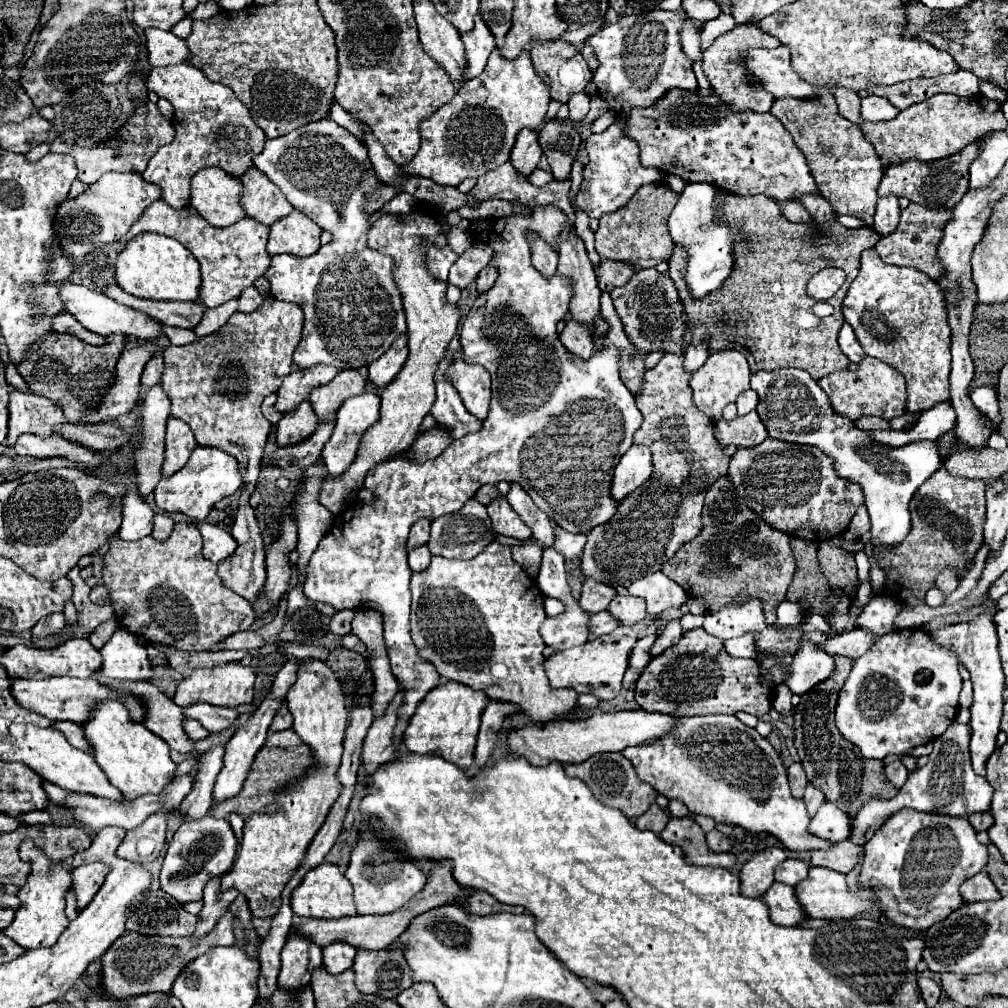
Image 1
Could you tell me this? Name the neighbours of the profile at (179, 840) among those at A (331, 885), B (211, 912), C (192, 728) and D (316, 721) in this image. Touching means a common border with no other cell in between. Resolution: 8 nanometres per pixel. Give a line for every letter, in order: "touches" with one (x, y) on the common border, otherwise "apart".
A: apart
B: touches (207, 883)
C: apart
D: touches (234, 860)

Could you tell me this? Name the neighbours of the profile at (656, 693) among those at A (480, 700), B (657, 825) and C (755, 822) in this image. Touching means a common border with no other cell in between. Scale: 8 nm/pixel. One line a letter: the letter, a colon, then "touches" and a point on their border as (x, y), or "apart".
A: apart
B: apart
C: touches (707, 715)

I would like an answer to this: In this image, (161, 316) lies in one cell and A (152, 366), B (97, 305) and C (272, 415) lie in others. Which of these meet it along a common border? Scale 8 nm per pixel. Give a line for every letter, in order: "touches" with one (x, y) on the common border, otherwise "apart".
A: apart
B: touches (131, 307)
C: apart

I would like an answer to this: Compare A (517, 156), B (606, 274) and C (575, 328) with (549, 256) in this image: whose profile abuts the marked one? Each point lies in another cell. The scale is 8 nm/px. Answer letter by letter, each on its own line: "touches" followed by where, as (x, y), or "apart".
A: apart
B: apart
C: apart

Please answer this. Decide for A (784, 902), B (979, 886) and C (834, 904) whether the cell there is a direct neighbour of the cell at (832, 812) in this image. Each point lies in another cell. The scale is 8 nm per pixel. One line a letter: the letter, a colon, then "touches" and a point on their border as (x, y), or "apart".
A: apart
B: apart
C: apart

